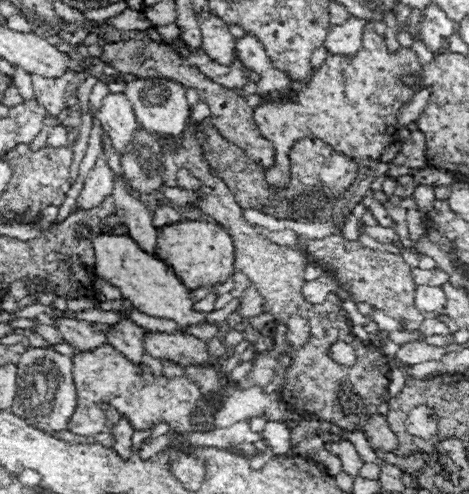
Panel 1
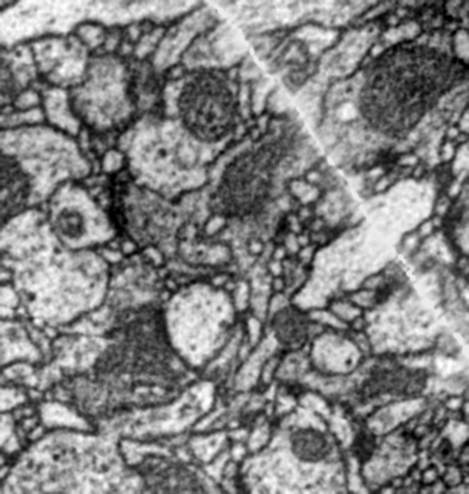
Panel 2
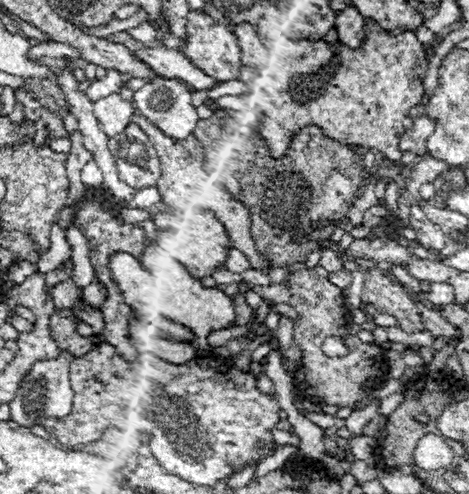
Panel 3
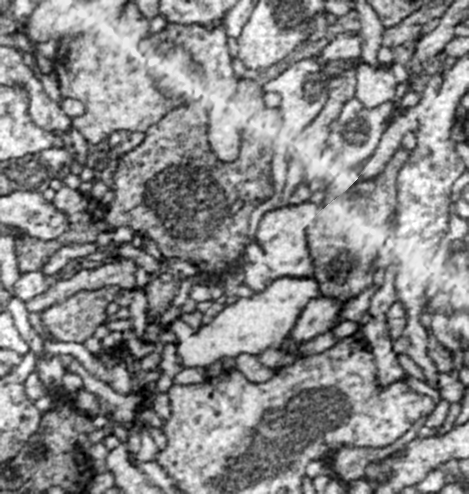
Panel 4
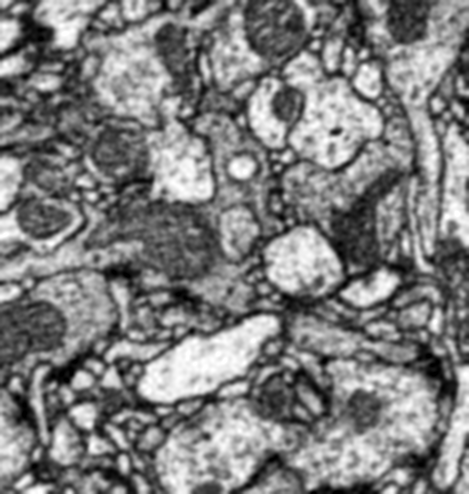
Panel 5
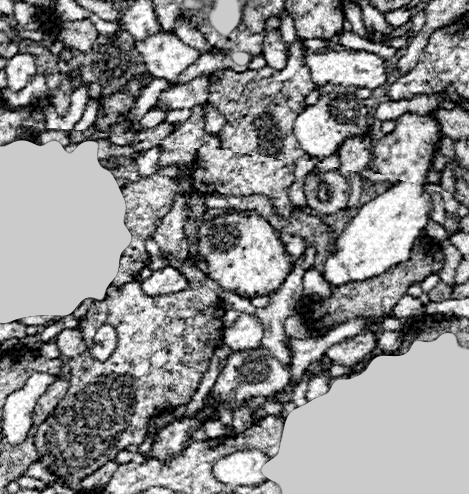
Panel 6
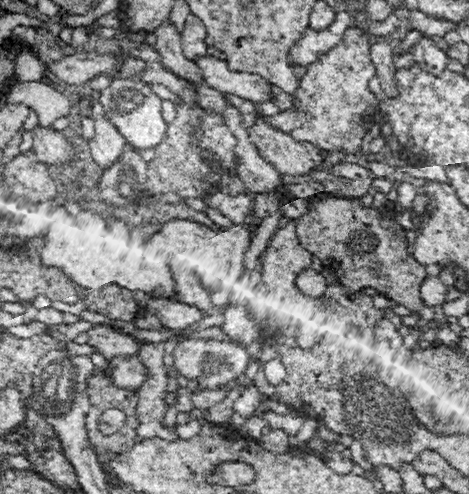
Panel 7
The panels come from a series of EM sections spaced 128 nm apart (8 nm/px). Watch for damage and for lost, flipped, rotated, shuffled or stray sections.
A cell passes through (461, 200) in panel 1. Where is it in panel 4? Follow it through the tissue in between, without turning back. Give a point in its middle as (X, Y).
(27, 211)

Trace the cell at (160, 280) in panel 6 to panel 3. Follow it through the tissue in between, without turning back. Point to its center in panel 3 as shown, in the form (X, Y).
(341, 279)

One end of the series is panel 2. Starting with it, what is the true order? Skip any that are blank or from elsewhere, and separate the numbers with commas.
2, 5, 4, 3, 1, 7, 6

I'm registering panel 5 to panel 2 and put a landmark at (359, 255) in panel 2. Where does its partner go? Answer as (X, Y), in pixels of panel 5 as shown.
(180, 377)

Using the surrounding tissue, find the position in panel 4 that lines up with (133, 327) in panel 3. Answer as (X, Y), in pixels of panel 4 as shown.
(317, 324)

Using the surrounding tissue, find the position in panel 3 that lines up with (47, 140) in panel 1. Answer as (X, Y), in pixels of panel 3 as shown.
(44, 148)

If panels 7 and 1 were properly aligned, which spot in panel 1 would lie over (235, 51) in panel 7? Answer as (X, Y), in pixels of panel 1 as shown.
(253, 50)

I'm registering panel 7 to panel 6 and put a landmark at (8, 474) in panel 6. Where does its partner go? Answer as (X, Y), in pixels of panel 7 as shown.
(466, 475)

